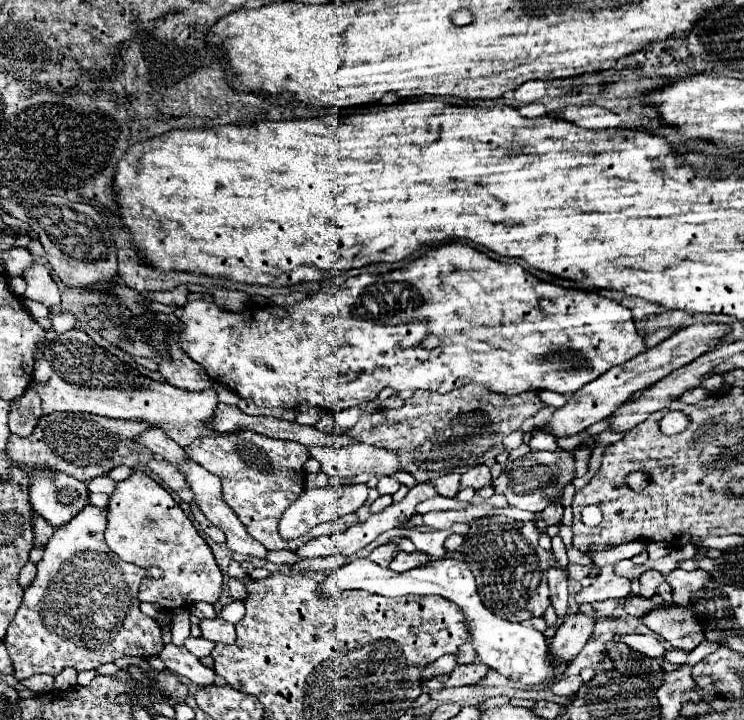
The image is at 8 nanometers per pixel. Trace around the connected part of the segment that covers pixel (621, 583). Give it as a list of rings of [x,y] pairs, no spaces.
[[[606,565],[602,567],[600,575],[592,581],[590,587],[582,587],[580,593],[576,595],[578,605],[582,603],[596,603],[596,601],[606,601],[614,597],[628,597],[630,595],[632,581],[626,577],[616,577],[614,567]]]

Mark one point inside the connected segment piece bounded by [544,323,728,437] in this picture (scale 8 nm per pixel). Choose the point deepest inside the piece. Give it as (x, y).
(600, 398)

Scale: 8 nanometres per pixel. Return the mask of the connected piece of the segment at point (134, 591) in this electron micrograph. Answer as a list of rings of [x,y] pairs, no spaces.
[[[88,505],[84,507],[68,525],[64,527],[58,527],[56,533],[52,535],[52,539],[46,543],[46,549],[44,549],[44,557],[38,561],[38,573],[34,577],[34,581],[26,587],[24,591],[24,601],[14,617],[14,621],[10,623],[8,627],[8,635],[4,639],[4,645],[8,647],[8,653],[12,657],[12,663],[14,663],[14,677],[18,681],[22,679],[28,679],[36,673],[48,673],[48,675],[58,675],[64,667],[74,667],[76,671],[88,671],[88,669],[98,669],[100,665],[104,663],[114,663],[118,657],[154,657],[162,651],[164,643],[162,643],[162,629],[158,627],[158,623],[150,617],[146,617],[142,611],[140,611],[140,599],[138,599],[138,585],[142,581],[142,577],[146,575],[146,571],[142,567],[136,567],[136,565],[130,565],[130,563],[124,563],[116,557],[116,553],[110,553],[106,541],[104,541],[104,529],[106,529],[106,509],[98,509],[94,505]]]

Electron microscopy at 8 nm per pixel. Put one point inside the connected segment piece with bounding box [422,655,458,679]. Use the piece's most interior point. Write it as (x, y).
(443, 666)

